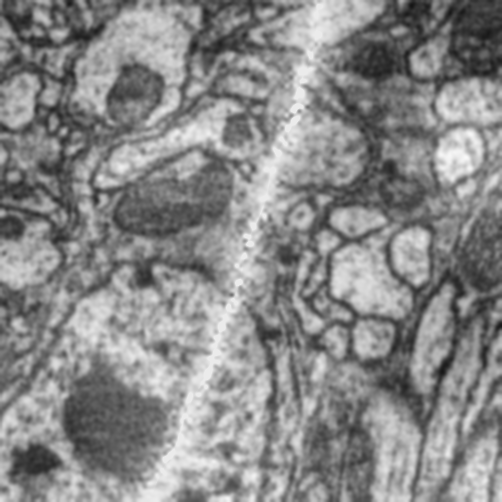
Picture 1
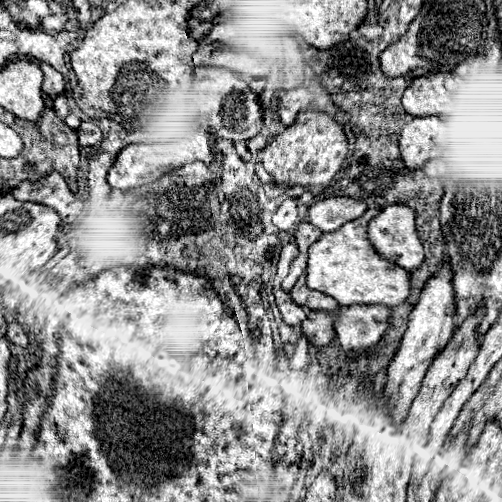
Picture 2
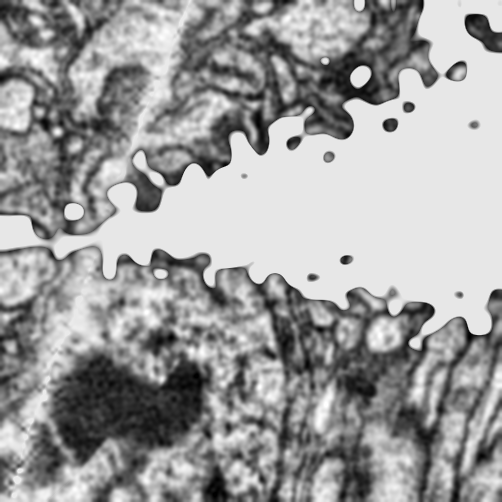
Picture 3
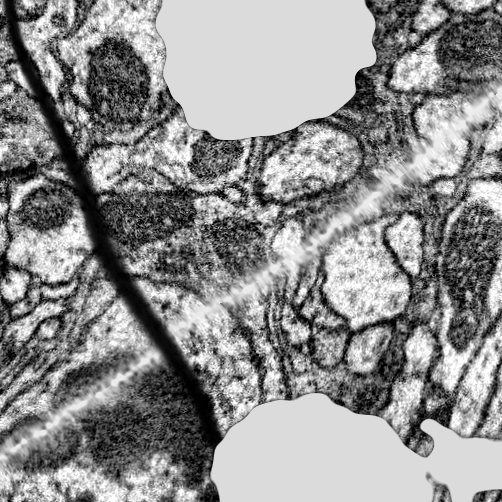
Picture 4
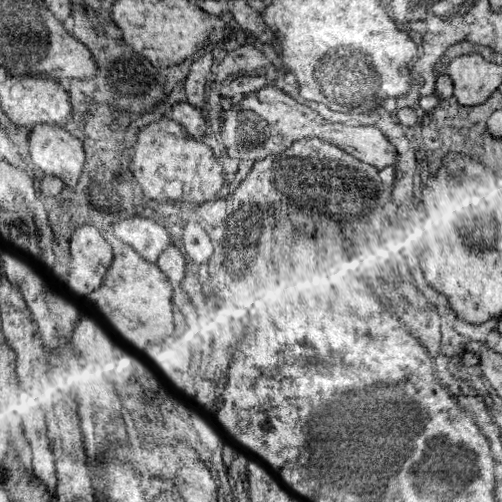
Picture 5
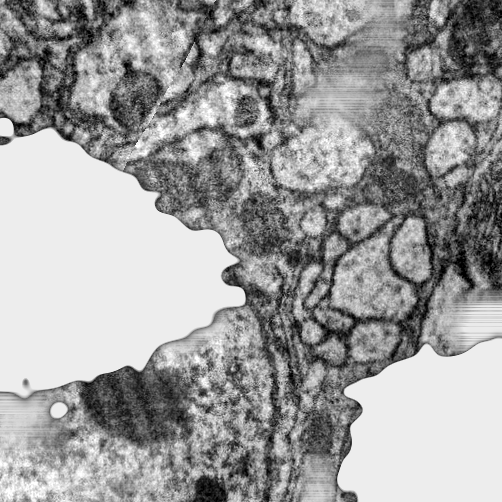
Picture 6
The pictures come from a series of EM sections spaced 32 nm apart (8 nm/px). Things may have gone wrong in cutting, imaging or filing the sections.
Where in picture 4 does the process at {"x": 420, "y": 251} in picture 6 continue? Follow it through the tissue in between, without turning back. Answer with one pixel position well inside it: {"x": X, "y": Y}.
{"x": 405, "y": 238}

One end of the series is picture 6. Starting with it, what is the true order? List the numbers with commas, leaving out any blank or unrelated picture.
6, 1, 2, 3, 5, 4

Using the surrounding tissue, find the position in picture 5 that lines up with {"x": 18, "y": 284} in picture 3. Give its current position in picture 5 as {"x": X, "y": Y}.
{"x": 468, "y": 298}

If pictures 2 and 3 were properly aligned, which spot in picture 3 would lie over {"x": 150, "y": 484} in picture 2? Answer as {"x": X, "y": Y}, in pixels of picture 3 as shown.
{"x": 151, "y": 438}

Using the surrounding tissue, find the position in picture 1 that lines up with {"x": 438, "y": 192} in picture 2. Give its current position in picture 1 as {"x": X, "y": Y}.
{"x": 462, "y": 215}

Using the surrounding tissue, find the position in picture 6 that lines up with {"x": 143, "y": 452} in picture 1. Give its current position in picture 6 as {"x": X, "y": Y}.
{"x": 161, "y": 419}

